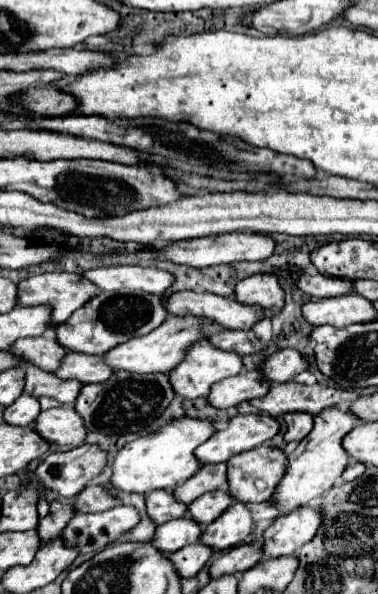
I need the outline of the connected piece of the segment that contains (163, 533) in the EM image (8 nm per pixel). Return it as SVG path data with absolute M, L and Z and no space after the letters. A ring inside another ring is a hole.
M190 515L168 521L164 525L158 525L156 529L156 547L168 555L174 553L178 549L182 549L184 545L196 543L202 537L202 525L198 521L194 521Z

